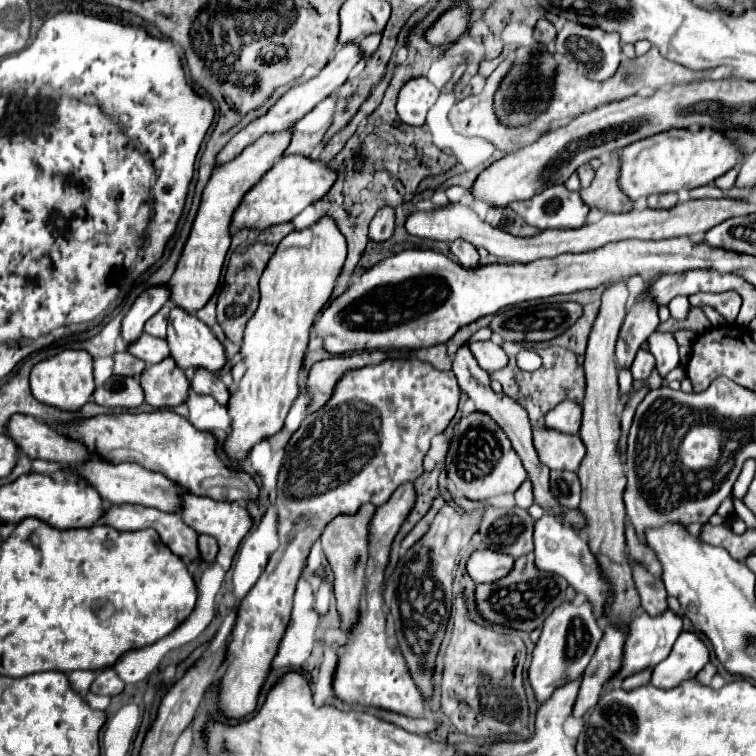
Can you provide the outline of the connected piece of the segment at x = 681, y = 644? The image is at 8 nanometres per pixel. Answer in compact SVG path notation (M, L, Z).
M681 632L667 660L653 670L651 682L657 688L673 688L683 680L691 680L709 662L709 648L695 632Z

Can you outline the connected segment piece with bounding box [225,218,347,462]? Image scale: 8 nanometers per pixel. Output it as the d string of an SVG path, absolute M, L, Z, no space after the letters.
M321 218L311 228L295 230L287 238L283 238L277 248L277 254L269 260L269 264L261 276L261 284L259 284L261 286L259 308L253 314L253 318L247 322L247 328L245 328L245 338L243 338L243 346L241 346L243 360L237 362L231 370L233 384L229 386L231 400L229 400L227 408L229 408L229 416L231 416L233 424L231 424L229 438L225 442L225 452L231 460L241 462L259 440L263 440L265 436L273 436L283 428L289 406L299 394L297 376L303 366L305 348L309 344L309 330L315 322L315 316L321 312L321 308L327 304L327 300L333 292L335 280L345 262L345 254L347 254L347 244L343 240L343 234L339 232L339 228L335 228L335 224L331 224L331 220Z

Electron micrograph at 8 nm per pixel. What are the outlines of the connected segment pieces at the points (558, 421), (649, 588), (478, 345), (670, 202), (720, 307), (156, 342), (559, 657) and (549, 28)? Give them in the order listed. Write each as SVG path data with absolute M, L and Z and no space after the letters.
M565 400L563 404L547 412L547 416L543 418L543 424L565 434L577 434L581 428L581 404Z
M629 560L629 564L633 570L633 580L637 584L637 590L641 596L641 606L645 606L645 612L651 616L665 612L667 610L667 592L665 592L663 582L657 580L655 576L651 576L643 564L639 564L635 560Z
M471 342L469 350L475 356L475 360L479 362L479 366L487 372L499 370L507 364L507 354L495 342Z
M655 194L647 198L649 208L671 208L677 204L677 194Z
M733 290L719 292L719 294L691 294L689 304L691 306L713 306L727 322L735 322L739 308L741 308L741 296Z
M143 334L131 348L129 352L137 358L141 358L147 366L151 364L159 364L161 360L169 358L169 346L167 346L167 340L161 340L161 338L155 338L151 334Z
M563 602L559 608L555 608L555 612L545 620L541 638L535 644L531 666L529 666L529 684L539 704L547 702L557 688L565 686L571 680L579 680L583 676L601 636L603 630L595 620L589 602L585 604Z
M539 20L539 24L535 26L535 40L541 44L551 44L557 36L555 26L549 20Z

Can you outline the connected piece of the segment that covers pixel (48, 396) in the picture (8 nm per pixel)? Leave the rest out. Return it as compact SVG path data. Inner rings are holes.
M65 350L57 356L51 356L39 362L31 370L31 392L33 396L49 406L55 406L65 412L81 410L95 390L93 382L93 358L85 350Z

